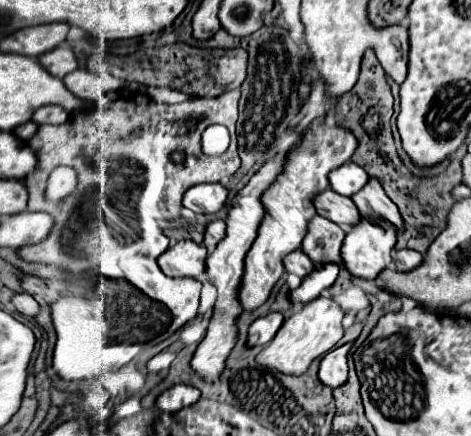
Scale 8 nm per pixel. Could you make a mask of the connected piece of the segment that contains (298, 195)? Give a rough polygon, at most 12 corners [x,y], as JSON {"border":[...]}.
{"border":[[309,123],[303,145],[263,195],[265,217],[245,257],[239,303],[253,311],[283,275],[315,217],[329,171],[357,139]]}

